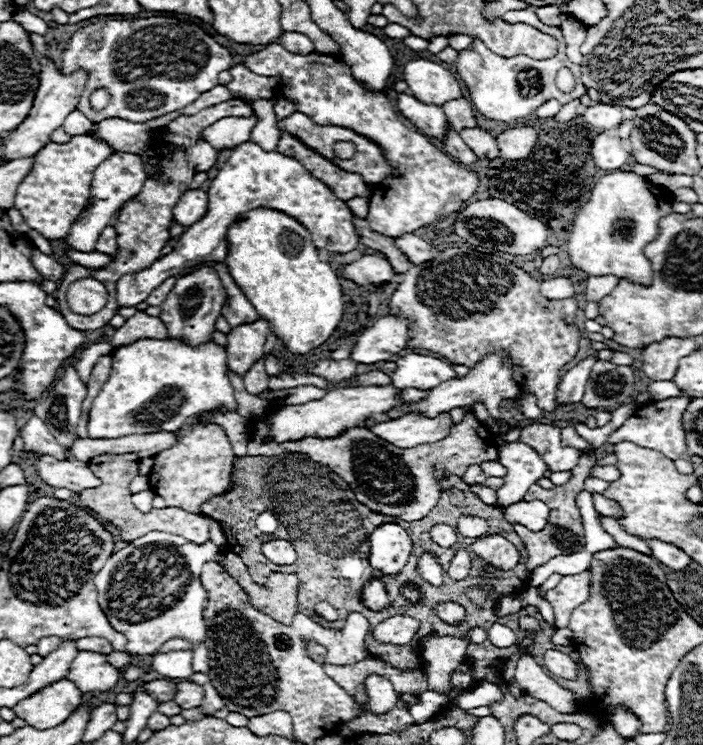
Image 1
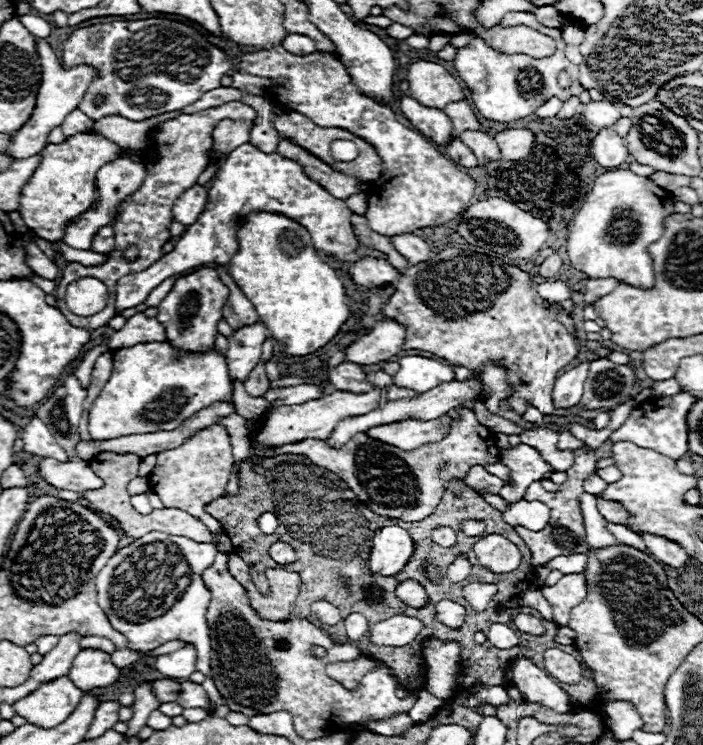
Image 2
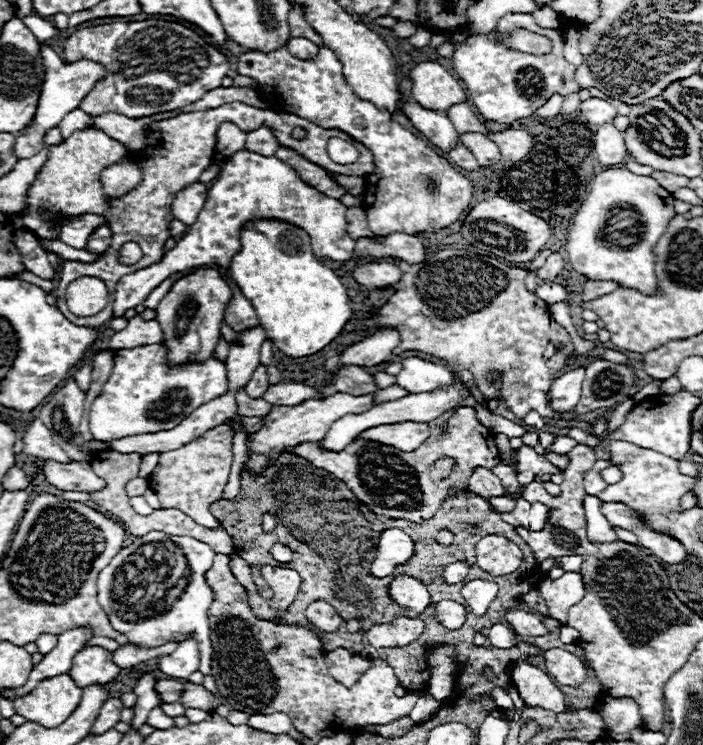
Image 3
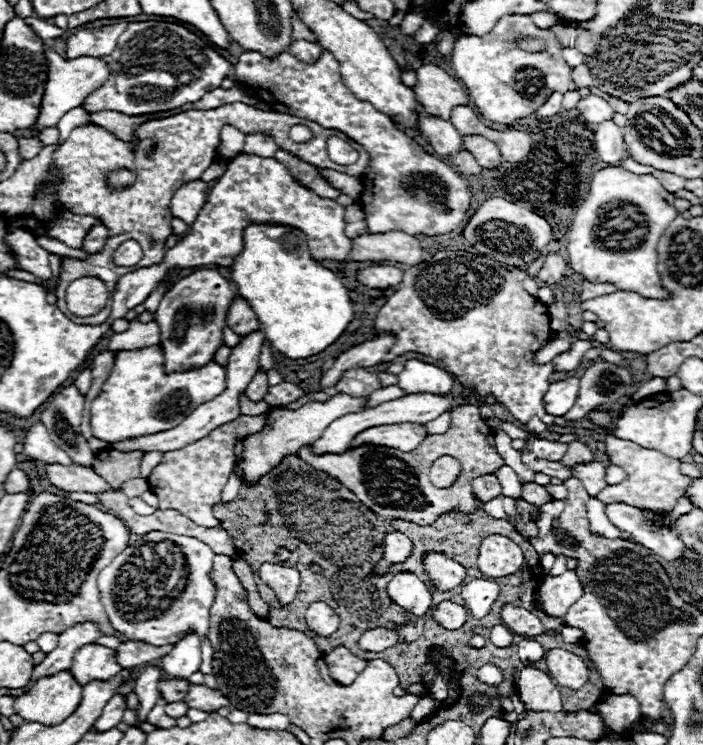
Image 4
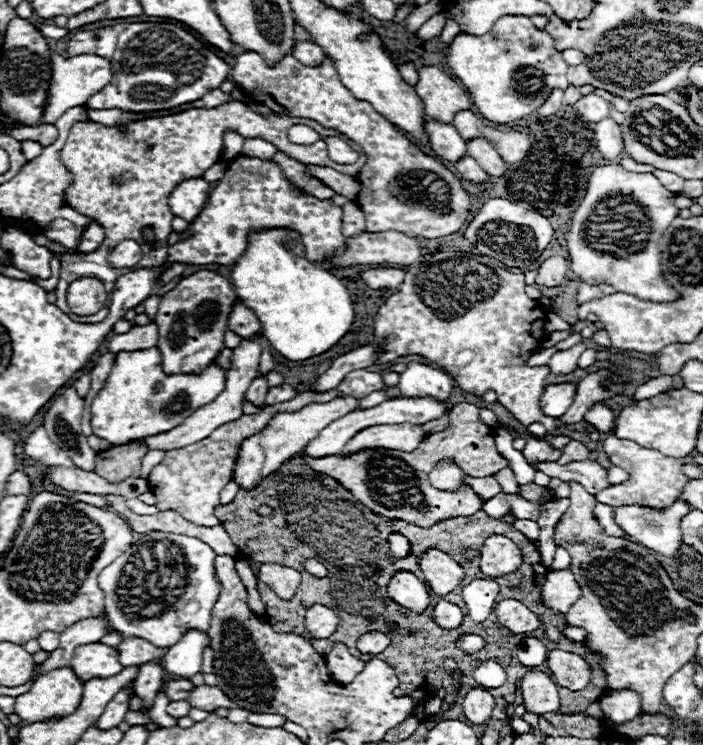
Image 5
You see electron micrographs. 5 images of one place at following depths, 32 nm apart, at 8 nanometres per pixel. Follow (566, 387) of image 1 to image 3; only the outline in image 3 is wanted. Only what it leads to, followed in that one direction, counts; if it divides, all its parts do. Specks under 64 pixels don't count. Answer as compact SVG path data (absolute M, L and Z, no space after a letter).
M580 366L554 380L554 384L550 388L552 410L566 412L566 410L574 408L574 404L578 404L580 394L582 394L584 376L586 376L586 366Z

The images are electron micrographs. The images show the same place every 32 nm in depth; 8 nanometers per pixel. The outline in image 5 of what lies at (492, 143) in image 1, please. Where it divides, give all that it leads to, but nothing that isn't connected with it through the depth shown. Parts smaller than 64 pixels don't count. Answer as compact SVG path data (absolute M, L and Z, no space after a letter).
M472 138L472 140L466 140L466 148L468 148L468 154L490 174L490 176L502 176L506 166L496 150L496 146L484 138Z

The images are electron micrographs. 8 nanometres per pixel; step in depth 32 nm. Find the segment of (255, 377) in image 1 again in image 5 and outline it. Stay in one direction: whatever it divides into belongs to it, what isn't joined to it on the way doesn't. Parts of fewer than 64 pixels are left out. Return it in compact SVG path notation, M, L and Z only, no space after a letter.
M256 376L250 384L250 388L246 390L246 400L250 400L252 404L264 404L266 392L268 392L266 376Z

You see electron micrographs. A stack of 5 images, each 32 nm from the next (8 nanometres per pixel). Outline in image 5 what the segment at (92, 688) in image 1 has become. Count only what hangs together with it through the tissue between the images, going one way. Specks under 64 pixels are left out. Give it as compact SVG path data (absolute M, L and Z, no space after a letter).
M84 644L82 648L76 648L72 670L78 676L78 680L92 680L92 678L110 678L118 674L124 666L118 662L118 650L110 648L106 644Z

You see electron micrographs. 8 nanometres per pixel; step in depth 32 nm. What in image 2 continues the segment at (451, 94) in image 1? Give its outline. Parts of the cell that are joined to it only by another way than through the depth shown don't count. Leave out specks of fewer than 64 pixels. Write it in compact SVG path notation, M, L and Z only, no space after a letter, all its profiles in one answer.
M412 62L408 66L406 80L410 84L410 96L426 106L444 108L448 102L464 100L464 92L458 80L436 62Z

